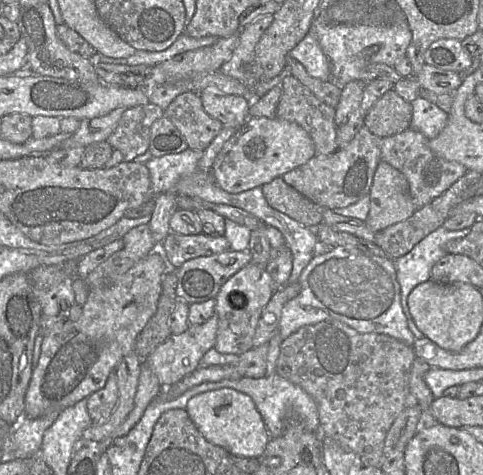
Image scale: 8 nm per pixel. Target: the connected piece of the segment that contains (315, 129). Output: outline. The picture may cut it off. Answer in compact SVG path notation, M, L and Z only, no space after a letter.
M287 75L281 84L282 97L277 108L277 117L294 122L305 129L314 143L316 155L329 155L336 152L339 149L336 139L336 108L319 100L293 75Z

